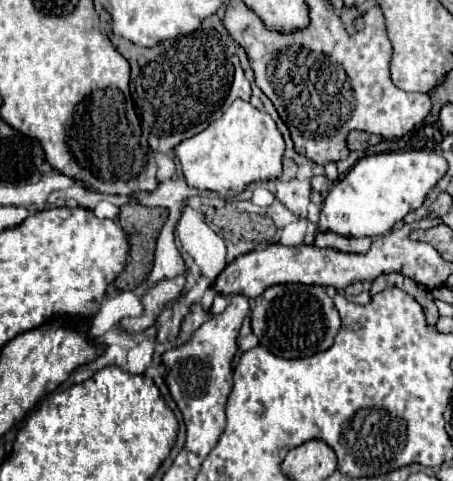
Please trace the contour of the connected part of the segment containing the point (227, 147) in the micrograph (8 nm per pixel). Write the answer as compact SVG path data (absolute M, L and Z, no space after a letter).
M237 99L207 129L181 141L173 149L189 187L211 189L225 197L241 193L249 183L279 177L283 151L285 141L275 121L265 111L259 111L251 103L241 99Z

